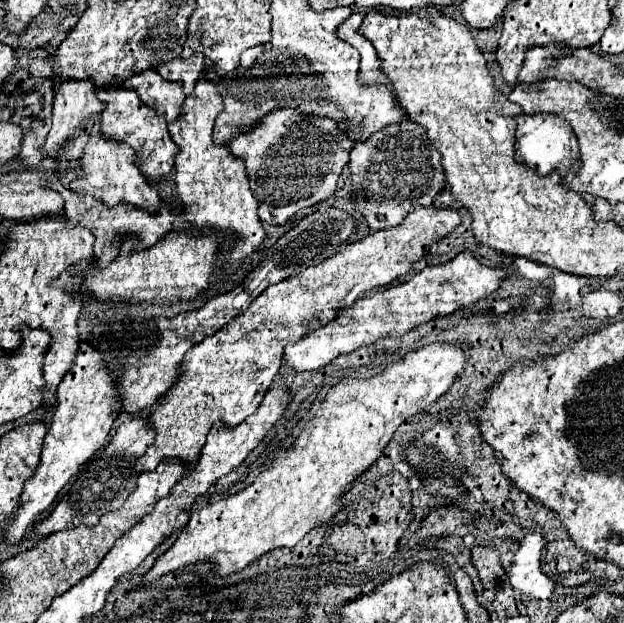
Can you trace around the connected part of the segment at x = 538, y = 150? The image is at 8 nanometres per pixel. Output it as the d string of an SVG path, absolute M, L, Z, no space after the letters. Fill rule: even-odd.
M535 112L535 114L519 114L515 116L517 120L517 160L527 164L535 174L547 176L553 170L559 172L561 182L567 172L577 172L579 170L579 152L577 152L577 138L573 134L571 124L567 120L547 114L547 112Z

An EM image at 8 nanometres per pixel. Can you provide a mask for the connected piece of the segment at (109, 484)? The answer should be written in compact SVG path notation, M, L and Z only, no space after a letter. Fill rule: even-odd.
M149 418L125 420L117 428L113 440L103 450L99 450L87 464L83 464L75 480L63 490L61 500L57 502L53 512L47 518L35 522L33 534L41 538L41 536L47 536L65 528L81 526L81 524L95 526L101 516L123 506L127 496L135 490L135 484L139 478L139 472L135 472L135 464L145 454L147 446L153 444L153 440L155 440L155 424Z

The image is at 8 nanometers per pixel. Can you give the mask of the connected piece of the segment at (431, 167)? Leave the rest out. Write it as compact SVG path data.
M403 120L403 124L393 124L391 128L383 128L375 132L375 136L369 136L365 142L357 142L351 150L349 166L351 166L353 192L357 196L357 202L365 202L363 214L371 230L397 226L417 206L433 206L435 196L445 186L445 170L441 166L441 154L429 142L425 130L419 124L413 124L409 120Z

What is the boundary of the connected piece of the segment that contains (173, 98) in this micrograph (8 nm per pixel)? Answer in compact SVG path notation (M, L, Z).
M155 70L141 72L137 76L131 76L115 86L133 88L141 102L149 108L153 108L157 114L163 114L167 122L173 122L181 114L181 104L185 100L185 92L181 84L163 80Z

